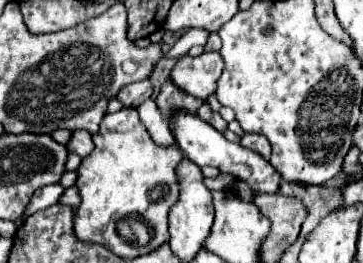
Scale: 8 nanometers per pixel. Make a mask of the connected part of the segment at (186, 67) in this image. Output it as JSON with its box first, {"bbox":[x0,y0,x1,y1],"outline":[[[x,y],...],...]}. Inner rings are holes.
{"bbox":[172,52,224,101],"outline":[[[203,52],[198,57],[184,55],[172,69],[172,81],[186,93],[206,101],[216,91],[216,81],[222,75],[224,61],[217,52]]]}

